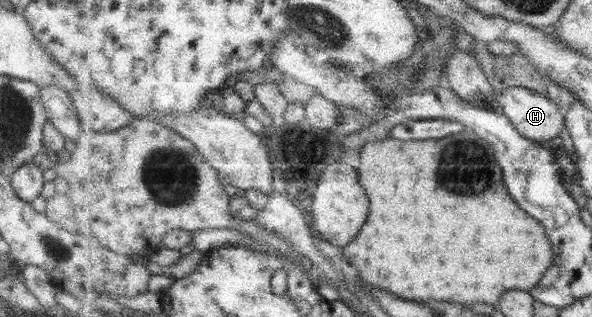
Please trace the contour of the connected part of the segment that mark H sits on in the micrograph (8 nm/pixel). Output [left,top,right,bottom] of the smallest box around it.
[496,87,565,140]

